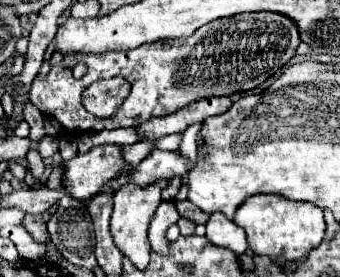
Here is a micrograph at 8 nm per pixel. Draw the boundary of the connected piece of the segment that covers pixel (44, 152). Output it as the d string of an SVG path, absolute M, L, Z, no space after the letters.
M44 136L44 138L36 144L36 148L38 148L38 152L40 152L42 158L50 158L52 154L58 152L58 142L56 142L56 138L52 138L52 136Z

